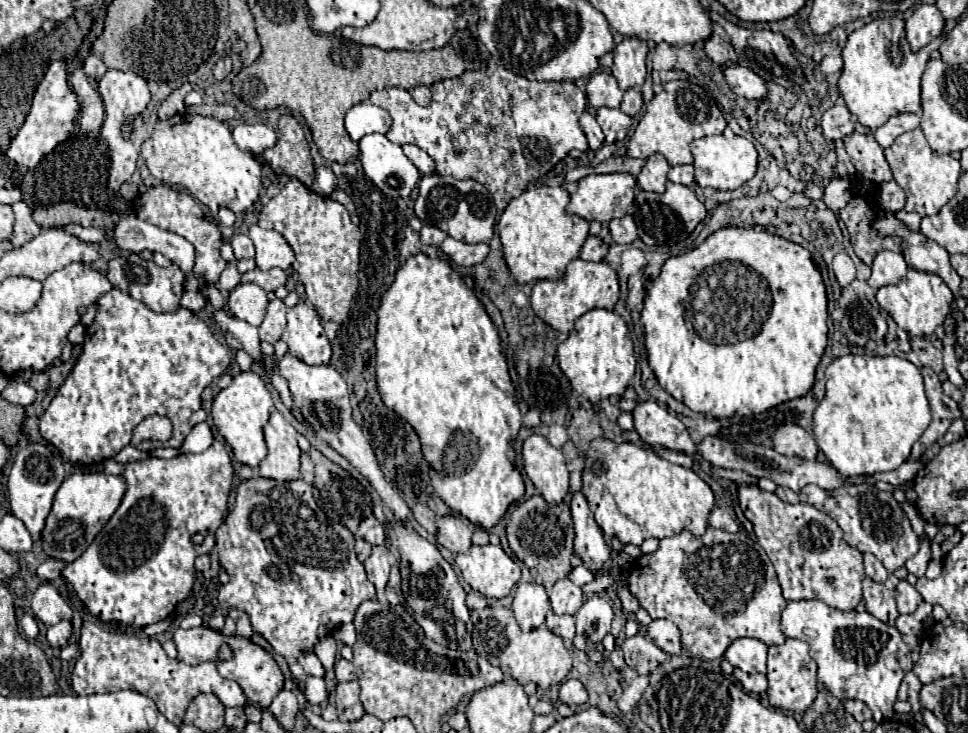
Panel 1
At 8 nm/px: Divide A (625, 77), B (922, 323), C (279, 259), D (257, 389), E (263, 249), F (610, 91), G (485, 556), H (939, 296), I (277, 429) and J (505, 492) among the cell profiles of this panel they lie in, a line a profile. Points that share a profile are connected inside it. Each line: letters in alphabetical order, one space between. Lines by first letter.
A
B H
C E
D
F
G
I
J

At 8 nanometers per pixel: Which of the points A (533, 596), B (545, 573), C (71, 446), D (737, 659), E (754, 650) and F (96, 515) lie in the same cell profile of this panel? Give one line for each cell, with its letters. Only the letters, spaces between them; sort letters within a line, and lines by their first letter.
A
B
C
D E
F

